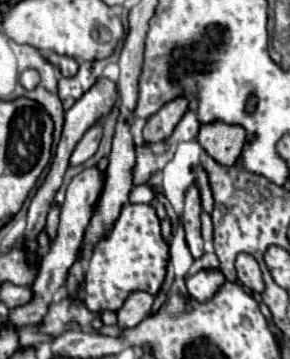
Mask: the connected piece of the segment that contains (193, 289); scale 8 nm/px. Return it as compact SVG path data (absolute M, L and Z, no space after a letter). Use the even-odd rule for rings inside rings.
M198 271L196 275L190 275L186 279L186 289L192 299L206 303L216 295L216 291L224 281L226 279L220 271Z

